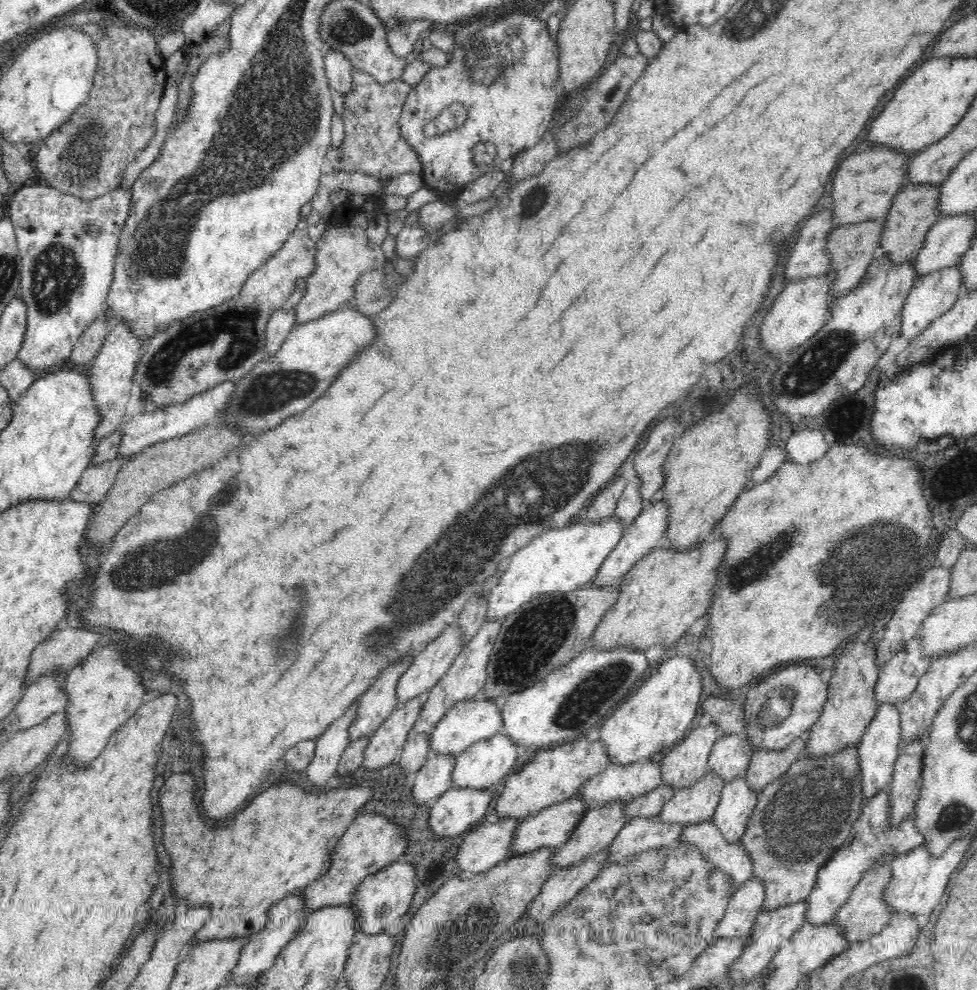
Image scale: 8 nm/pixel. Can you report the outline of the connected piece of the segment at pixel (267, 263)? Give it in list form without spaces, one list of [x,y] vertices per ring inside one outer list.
[[[294,230],[284,240],[279,249],[276,249],[244,282],[236,296],[226,300],[224,304],[212,310],[206,310],[184,320],[170,324],[164,332],[156,334],[152,340],[144,345],[144,351],[138,356],[133,372],[132,382],[138,384],[139,400],[143,402],[146,411],[183,404],[196,394],[202,394],[224,382],[237,382],[258,362],[268,356],[265,350],[265,328],[269,316],[280,308],[284,308],[285,300],[297,288],[296,281],[304,279],[315,267],[313,256],[316,256],[316,240],[308,235],[308,231]]]

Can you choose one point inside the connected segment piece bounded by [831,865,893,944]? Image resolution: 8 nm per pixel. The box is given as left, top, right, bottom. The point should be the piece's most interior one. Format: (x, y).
(863, 914)

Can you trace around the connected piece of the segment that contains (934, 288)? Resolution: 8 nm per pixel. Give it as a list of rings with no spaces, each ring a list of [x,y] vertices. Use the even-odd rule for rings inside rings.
[[[952,266],[952,268],[942,268],[942,270],[934,272],[930,276],[914,280],[902,305],[899,336],[890,341],[888,350],[877,360],[875,370],[886,374],[886,370],[890,370],[890,366],[892,366],[892,358],[908,346],[908,342],[912,340],[912,337],[954,304],[954,301],[961,296],[960,279],[961,276],[959,276],[957,266]]]

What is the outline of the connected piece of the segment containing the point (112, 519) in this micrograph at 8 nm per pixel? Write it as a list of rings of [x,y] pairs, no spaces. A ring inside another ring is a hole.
[[[212,424],[198,426],[185,436],[157,443],[124,461],[122,466],[119,466],[116,480],[105,494],[104,501],[92,508],[92,517],[87,524],[86,540],[82,540],[83,544],[86,542],[97,546],[103,545],[131,516],[140,512],[141,506],[155,492],[208,469],[222,460],[230,448],[236,447],[238,436],[228,430],[221,432],[220,426],[221,424],[216,428],[213,428]]]

